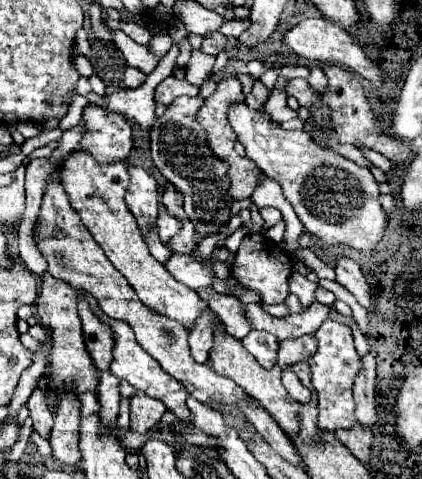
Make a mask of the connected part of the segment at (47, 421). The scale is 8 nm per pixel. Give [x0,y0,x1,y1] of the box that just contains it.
[27,385,53,439]

